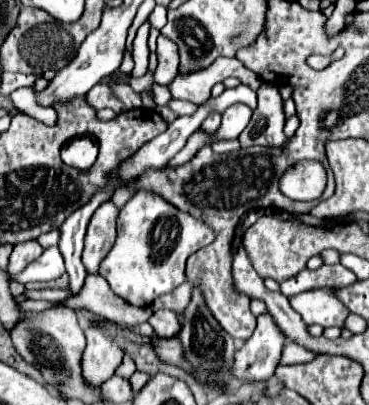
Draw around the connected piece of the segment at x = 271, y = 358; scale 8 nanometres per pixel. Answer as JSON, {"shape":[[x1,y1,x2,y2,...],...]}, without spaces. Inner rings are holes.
{"shape":[[269,313,257,317,255,333,235,351,233,377,239,381,269,381,283,351,283,331]]}

